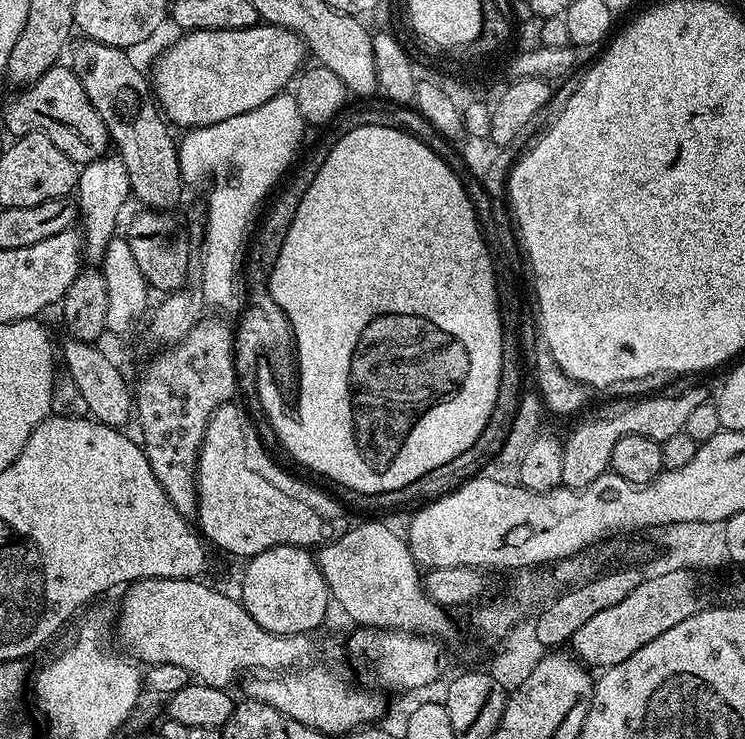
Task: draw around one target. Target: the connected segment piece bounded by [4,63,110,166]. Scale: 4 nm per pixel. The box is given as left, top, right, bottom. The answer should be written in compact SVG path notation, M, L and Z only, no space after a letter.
M63 63L56 64L21 92L24 93L14 97L4 112L4 124L12 131L13 137L25 136L31 132L46 134L46 138L50 138L50 142L54 142L54 146L58 146L58 150L62 150L62 154L66 154L66 158L70 158L77 166L99 160L109 151L110 141L106 126L102 122L98 110L94 110L90 98L86 98L86 90L82 90L71 67L65 66Z

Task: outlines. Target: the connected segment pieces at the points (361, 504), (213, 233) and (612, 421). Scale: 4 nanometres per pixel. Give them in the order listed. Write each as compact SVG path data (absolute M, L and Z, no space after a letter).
M508 320L508 336L502 334L502 374L498 386L498 398L494 402L494 410L490 410L490 422L486 422L486 430L478 434L474 446L470 450L462 450L458 458L450 458L446 466L438 466L430 470L430 474L422 474L410 486L402 486L398 490L386 490L382 494L366 494L355 492L349 488L343 489L338 496L339 503L345 509L356 512L369 512L369 517L380 518L383 512L404 512L407 508L419 509L426 504L432 504L435 500L446 498L451 492L456 492L467 480L477 479L483 473L484 467L502 450L502 442L506 442L506 434L510 434L510 426L514 426L514 414L520 405L522 387L520 388L520 349L522 348L521 337L512 340L512 320Z
M281 94L270 98L270 102L262 102L262 106L254 110L246 110L246 114L226 118L226 122L214 122L183 133L184 140L182 136L178 144L181 153L212 152L209 162L220 164L212 176L208 220L204 224L204 273L200 275L200 284L204 288L205 305L224 308L231 302L236 292L236 275L239 277L242 272L242 253L250 236L252 211L265 203L264 195L271 193L293 167L296 151L302 148L304 127L295 95Z
M688 388L677 396L644 396L641 400L620 400L602 409L593 420L582 421L568 437L563 437L561 485L565 488L581 488L609 471L614 445L618 438L624 438L626 434L642 434L651 440L662 441L684 431L684 423L686 418L690 418L694 406L702 406L708 399L706 389Z

